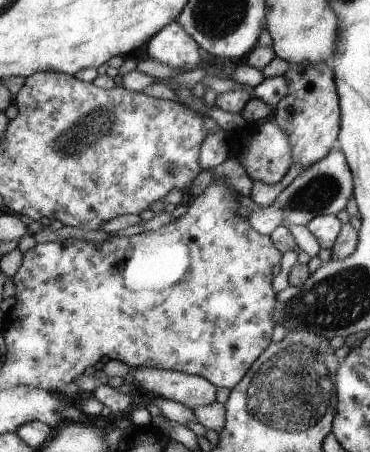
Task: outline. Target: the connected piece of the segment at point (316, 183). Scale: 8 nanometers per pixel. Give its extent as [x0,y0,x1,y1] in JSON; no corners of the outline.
[246,147,354,235]

